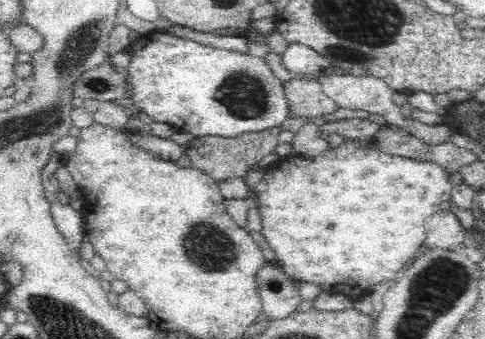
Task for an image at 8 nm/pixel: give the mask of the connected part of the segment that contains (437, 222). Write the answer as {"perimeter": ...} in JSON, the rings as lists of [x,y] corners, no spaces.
{"perimeter":[[[436,211],[424,219],[427,237],[424,245],[459,251],[459,244],[465,239],[465,229],[457,215],[450,211]]]}

